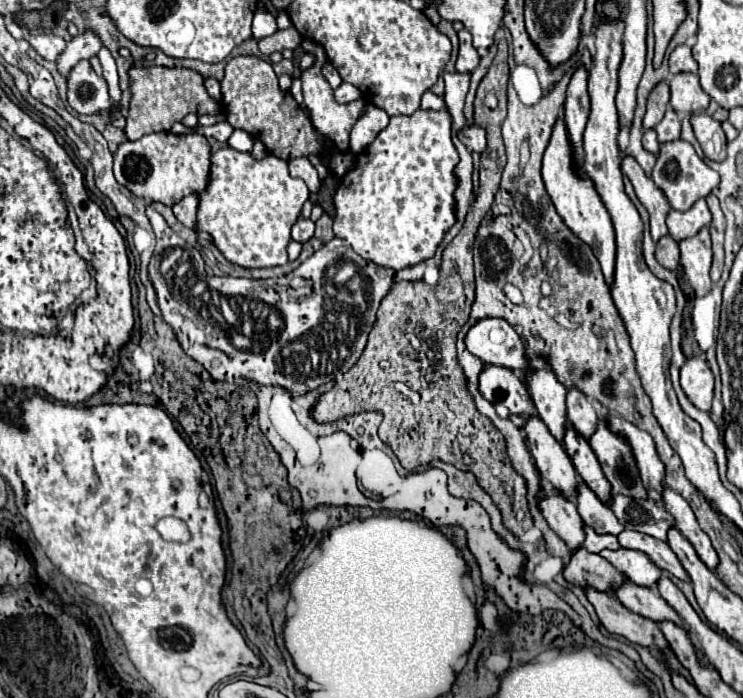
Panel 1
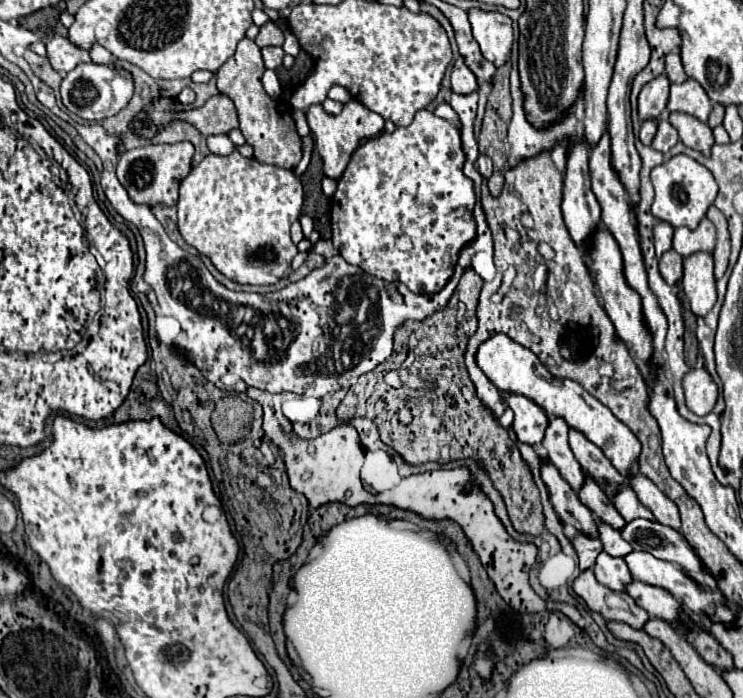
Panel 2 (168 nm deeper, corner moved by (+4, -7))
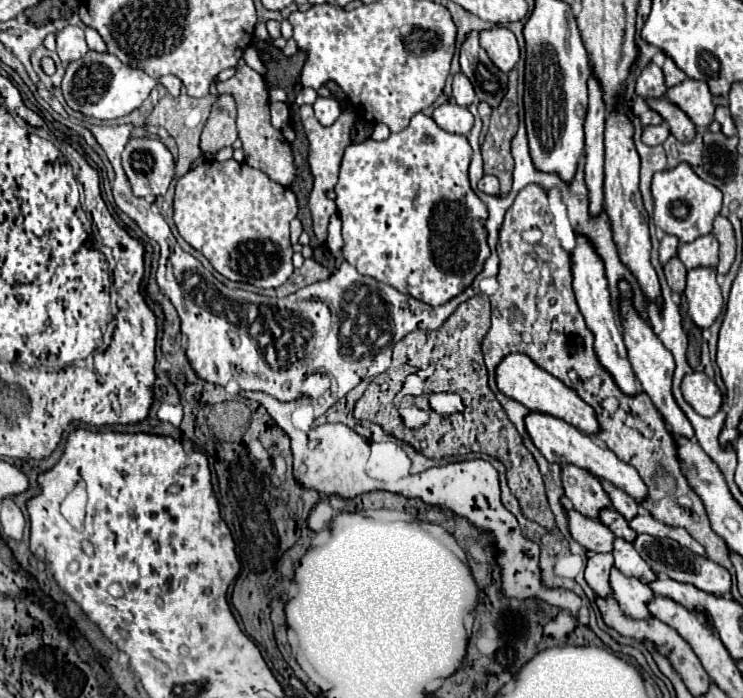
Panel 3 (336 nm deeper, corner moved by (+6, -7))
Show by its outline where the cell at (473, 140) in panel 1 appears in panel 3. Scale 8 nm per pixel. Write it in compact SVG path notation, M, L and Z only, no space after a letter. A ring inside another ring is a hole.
M484 175L478 183L478 189L484 191L486 195L492 195L492 197L500 197L500 187L498 187L498 179L492 177L492 175Z

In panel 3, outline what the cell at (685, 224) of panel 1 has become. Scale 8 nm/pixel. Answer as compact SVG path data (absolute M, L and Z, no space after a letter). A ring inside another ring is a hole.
M710 233L710 235L698 237L692 243L682 243L678 247L678 257L686 265L686 269L716 267L716 263L718 263L718 241Z

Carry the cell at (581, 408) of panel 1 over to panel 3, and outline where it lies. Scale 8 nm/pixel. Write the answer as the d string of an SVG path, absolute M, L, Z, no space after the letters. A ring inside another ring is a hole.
M600 479L600 481L602 481L602 485L604 485L604 489L606 489L606 493L610 495L610 501L612 501L612 505L614 505L614 509L616 509L620 515L624 515L628 521L634 519L634 517L638 515L638 511L640 511L640 505L636 503L636 499L632 499L628 493L616 489L612 483L606 483L604 479Z

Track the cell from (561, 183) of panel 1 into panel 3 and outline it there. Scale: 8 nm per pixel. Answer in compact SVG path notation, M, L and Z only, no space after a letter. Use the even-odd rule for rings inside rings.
M620 281L620 291L624 293L622 299L622 327L624 327L624 343L628 349L628 359L632 363L634 375L640 381L642 391L652 399L654 407L658 409L658 413L662 415L662 419L670 425L672 433L676 437L686 437L692 439L694 437L694 429L690 425L690 421L686 419L686 415L680 411L680 407L676 405L674 397L672 397L672 373L674 373L674 357L672 353L662 345L662 341L656 337L656 333L652 331L652 327L632 309L632 303L628 299L630 293L630 285L626 281Z

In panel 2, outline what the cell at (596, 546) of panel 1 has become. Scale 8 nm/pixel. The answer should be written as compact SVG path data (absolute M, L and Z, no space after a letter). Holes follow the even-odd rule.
M602 551L594 563L594 575L598 583L614 589L614 591L624 591L626 585L632 581L632 575L624 563L624 559L614 559L612 555L606 555Z

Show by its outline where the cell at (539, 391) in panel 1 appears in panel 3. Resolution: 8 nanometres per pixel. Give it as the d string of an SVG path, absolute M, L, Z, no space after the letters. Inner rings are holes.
M566 465L562 471L562 483L572 507L588 519L598 519L602 509L612 507L600 479L590 471L582 471L576 465Z

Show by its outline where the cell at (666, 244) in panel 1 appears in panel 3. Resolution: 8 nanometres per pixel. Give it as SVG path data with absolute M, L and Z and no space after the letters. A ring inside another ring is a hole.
M672 257L666 265L664 265L664 273L668 279L668 285L674 293L682 293L686 287L686 267L684 263L680 263L678 257Z

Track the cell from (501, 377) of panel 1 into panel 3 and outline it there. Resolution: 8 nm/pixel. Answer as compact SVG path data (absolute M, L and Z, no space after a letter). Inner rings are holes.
M530 413L526 417L526 429L528 429L528 435L530 439L534 441L534 445L540 449L540 453L550 461L550 463L558 463L558 465L576 465L580 469L586 469L590 473L594 473L596 477L602 477L604 481L612 483L614 487L626 491L628 495L632 495L638 503L646 497L646 485L642 483L638 471L616 459L616 455L612 451L608 451L608 447L604 447L602 443L594 441L588 433L576 429L574 425L562 421L562 419L556 419L552 415L542 415L542 413Z

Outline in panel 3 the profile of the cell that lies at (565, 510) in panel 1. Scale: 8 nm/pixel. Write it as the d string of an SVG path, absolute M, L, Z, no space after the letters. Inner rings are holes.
M590 553L588 565L586 565L586 581L596 591L598 597L608 599L612 595L610 589L610 569L614 567L614 557L610 553Z

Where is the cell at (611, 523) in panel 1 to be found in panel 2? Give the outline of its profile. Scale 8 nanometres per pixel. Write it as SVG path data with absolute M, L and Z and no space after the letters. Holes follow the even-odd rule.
M596 521L598 523L598 537L602 541L602 547L608 555L614 555L614 557L624 557L626 553L632 551L630 543L626 543L620 535L620 531L612 529L608 523L602 523L602 521Z

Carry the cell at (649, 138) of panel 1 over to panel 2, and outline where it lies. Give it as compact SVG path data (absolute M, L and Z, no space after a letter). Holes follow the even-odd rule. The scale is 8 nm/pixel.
M654 119L644 121L644 123L642 123L642 129L640 129L640 135L638 135L640 141L642 141L644 145L652 145L654 135L656 135L656 121L654 121Z

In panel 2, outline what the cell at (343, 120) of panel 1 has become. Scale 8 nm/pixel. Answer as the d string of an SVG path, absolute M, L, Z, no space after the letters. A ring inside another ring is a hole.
M348 101L342 109L342 113L338 115L330 115L324 111L324 107L320 103L316 105L310 105L310 109L306 111L306 119L308 119L308 125L310 125L310 131L312 131L312 139L314 139L314 145L324 161L324 173L332 179L340 179L342 171L346 169L348 161L350 161L350 155L358 149L360 141L366 137L366 135L378 135L382 129L384 129L384 119L370 111L368 107L364 107L362 103L358 101Z

